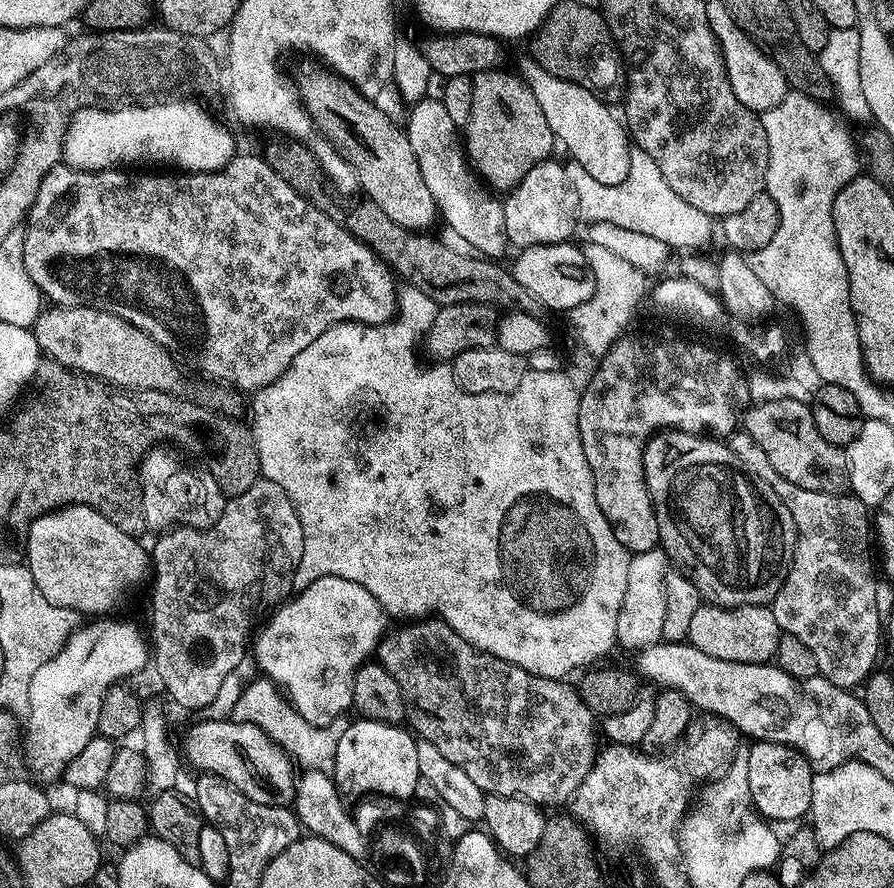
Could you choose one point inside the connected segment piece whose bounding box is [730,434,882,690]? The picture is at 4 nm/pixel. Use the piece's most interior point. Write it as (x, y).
(828, 601)

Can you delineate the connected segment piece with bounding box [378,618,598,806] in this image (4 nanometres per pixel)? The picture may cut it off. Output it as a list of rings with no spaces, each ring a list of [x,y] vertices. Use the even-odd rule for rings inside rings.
[[[424,618],[419,622],[405,624],[408,624],[405,628],[400,628],[397,632],[389,631],[381,639],[378,645],[378,663],[388,671],[390,678],[394,678],[394,682],[398,682],[398,686],[402,690],[406,705],[406,720],[411,731],[419,739],[430,742],[430,746],[436,747],[446,758],[450,758],[450,762],[454,762],[454,766],[458,766],[458,770],[466,773],[470,782],[474,782],[474,786],[478,786],[487,795],[518,796],[522,800],[531,800],[538,806],[550,803],[564,804],[567,800],[569,803],[575,797],[578,786],[586,778],[588,771],[592,769],[592,764],[598,755],[598,743],[596,744],[598,724],[592,711],[587,708],[586,702],[580,697],[579,691],[573,685],[571,688],[564,680],[551,680],[535,676],[502,658],[491,656],[489,652],[483,652],[481,648],[476,648],[470,642],[466,642],[466,638],[462,638],[462,634],[455,632],[442,619]]]

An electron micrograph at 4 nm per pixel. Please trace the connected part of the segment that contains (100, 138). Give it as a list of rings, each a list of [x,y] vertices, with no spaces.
[[[174,100],[171,102],[157,102],[147,106],[120,106],[115,110],[110,108],[83,108],[72,115],[72,121],[68,124],[66,130],[66,138],[64,139],[63,163],[70,168],[75,168],[78,172],[102,172],[112,170],[117,167],[116,164],[121,160],[124,164],[177,164],[177,169],[183,170],[185,173],[194,172],[217,172],[220,168],[225,168],[232,161],[234,153],[237,151],[236,144],[232,141],[232,136],[211,116],[208,112],[203,112],[199,108],[199,103],[192,100]]]

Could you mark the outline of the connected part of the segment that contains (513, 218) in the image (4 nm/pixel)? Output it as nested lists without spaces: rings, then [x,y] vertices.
[[[549,158],[542,161],[522,182],[503,197],[505,212],[505,234],[508,244],[517,249],[529,248],[535,244],[563,244],[571,241],[572,231],[578,221],[580,194],[575,183],[568,181],[568,172],[556,161]]]

